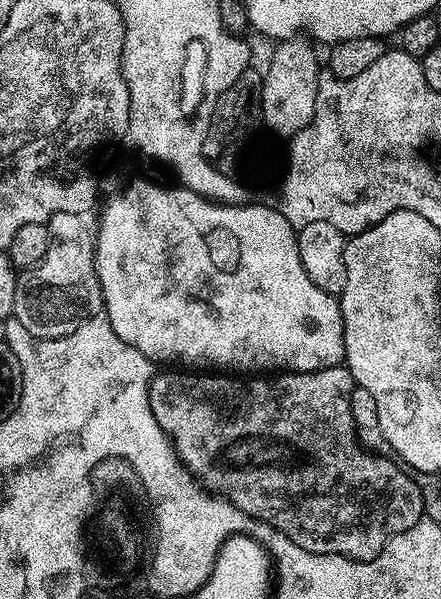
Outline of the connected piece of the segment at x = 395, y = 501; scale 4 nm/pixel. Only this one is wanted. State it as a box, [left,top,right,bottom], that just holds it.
[150,364,424,561]

